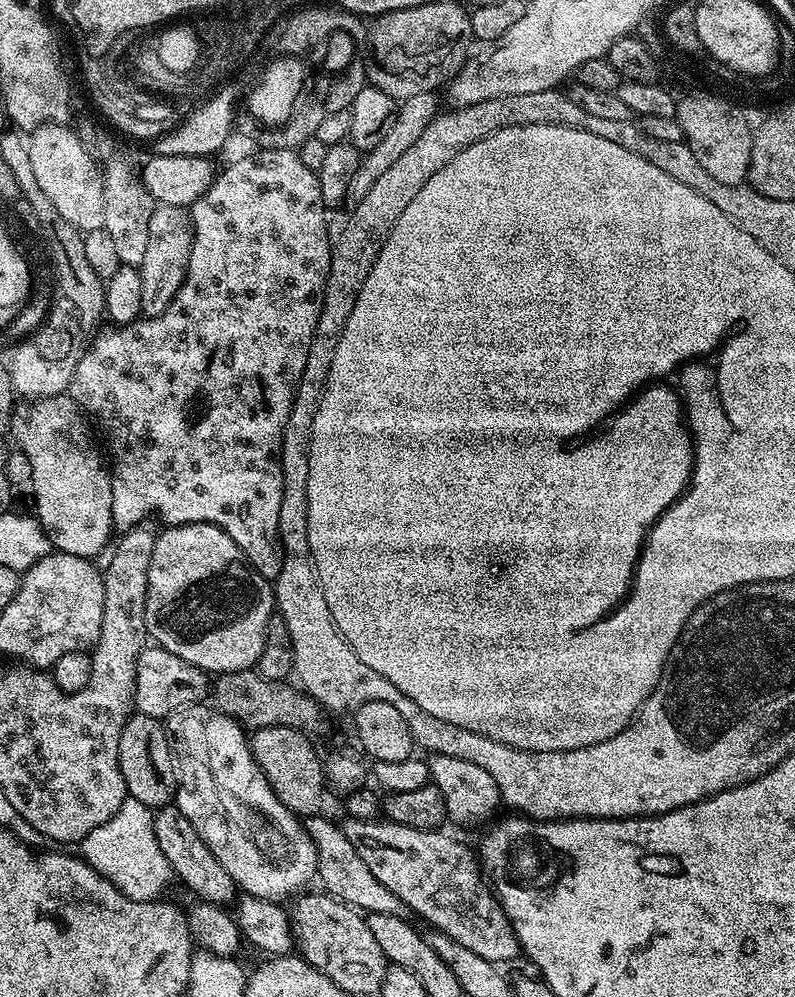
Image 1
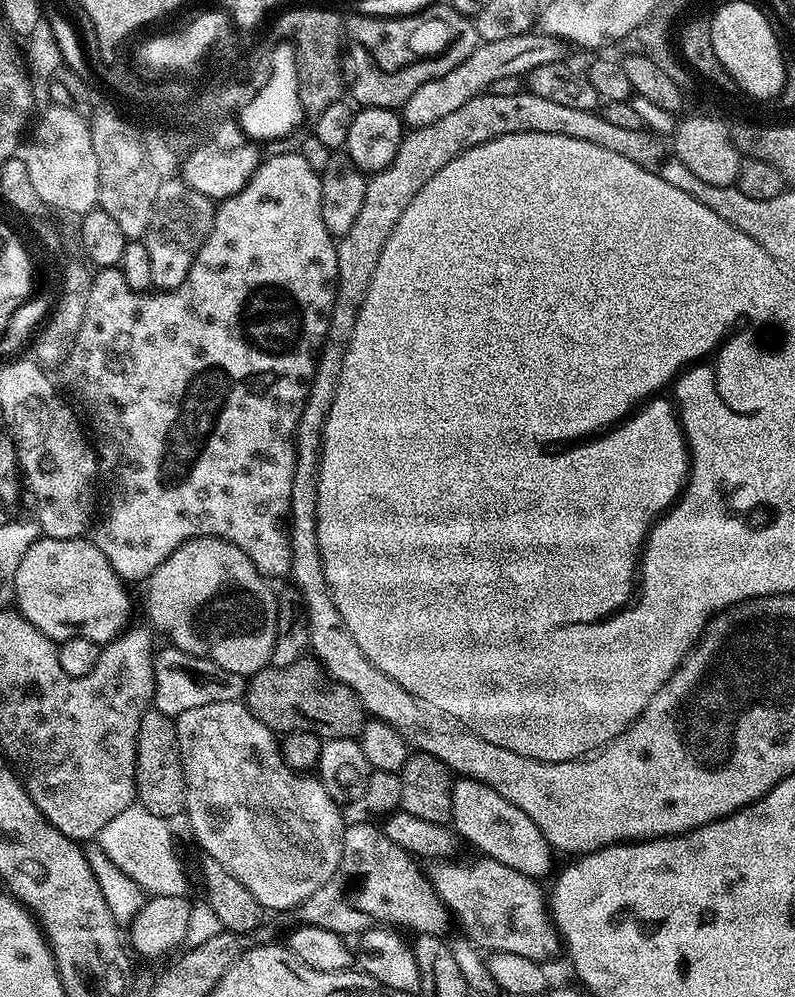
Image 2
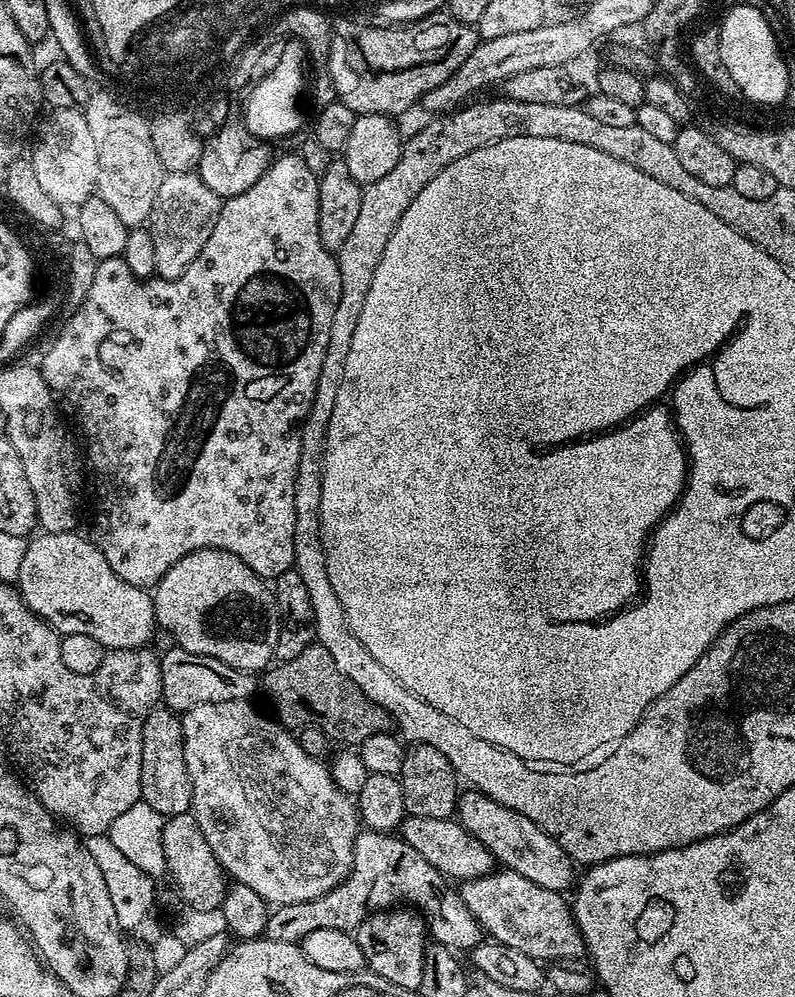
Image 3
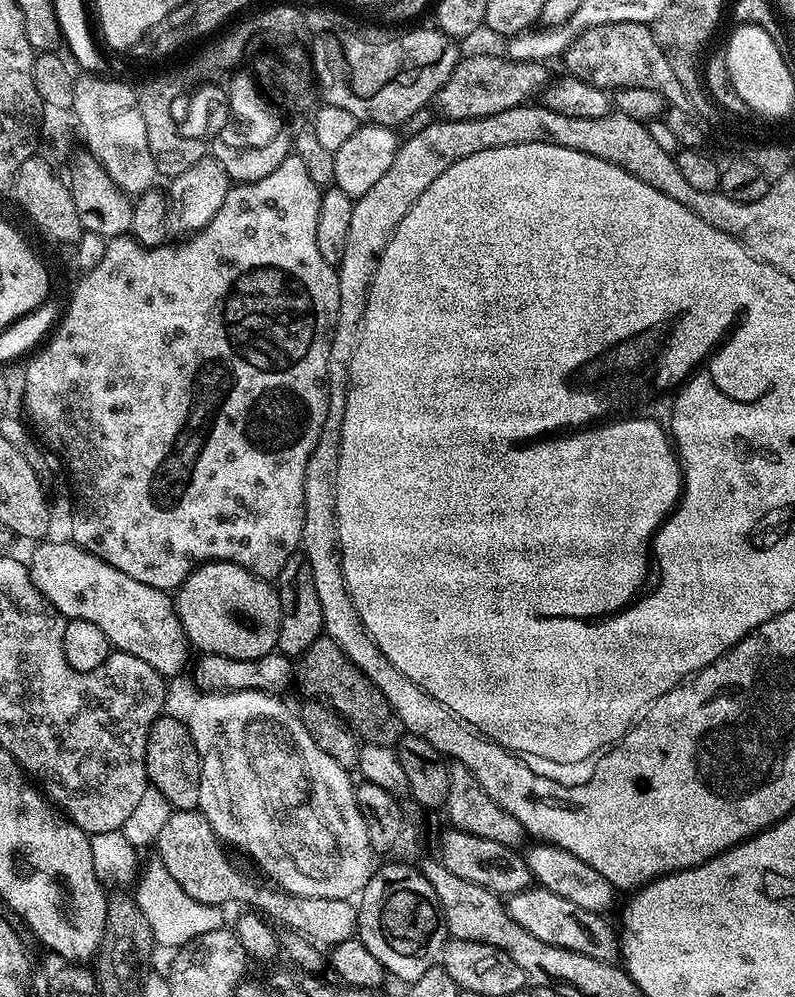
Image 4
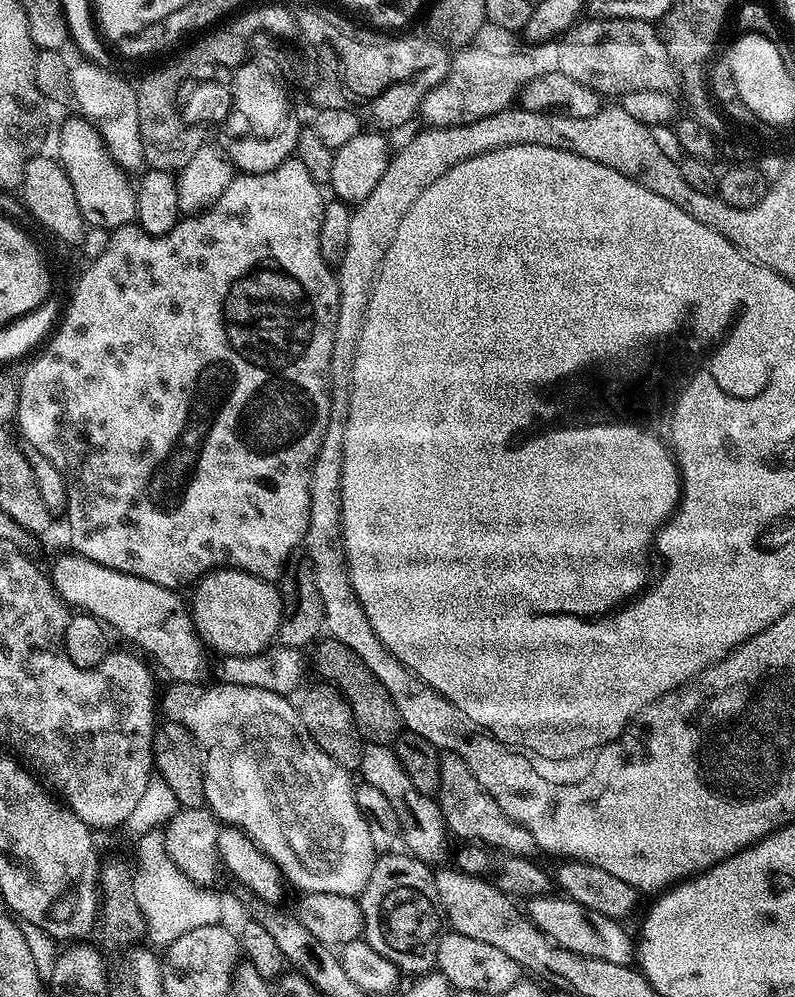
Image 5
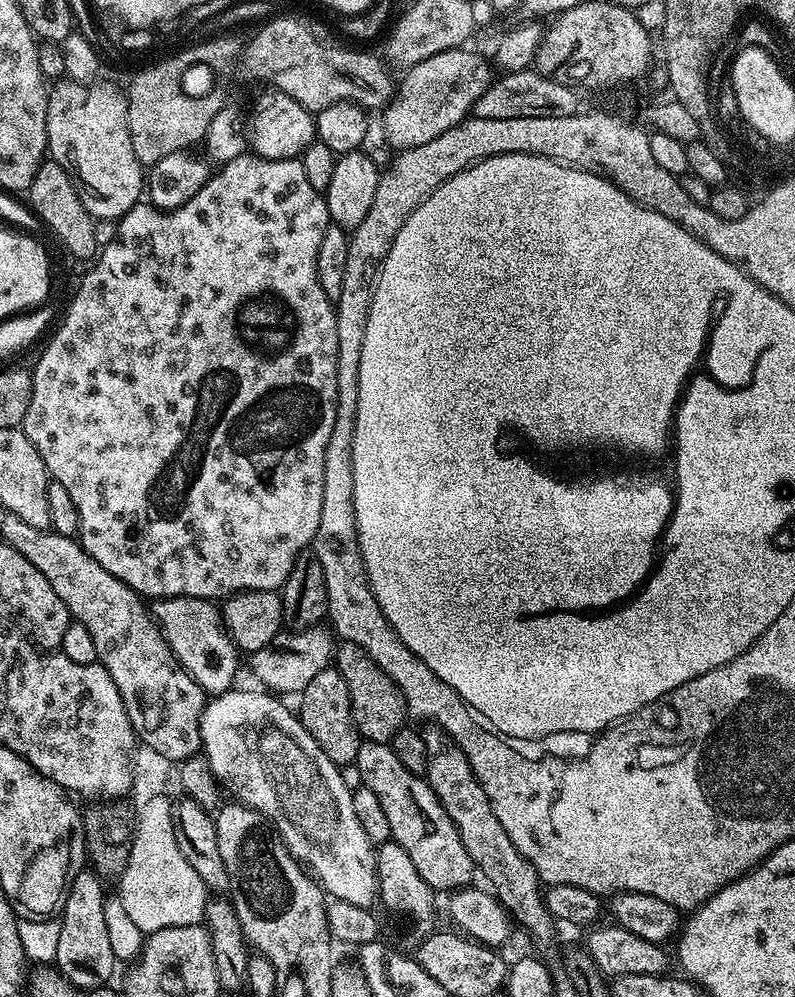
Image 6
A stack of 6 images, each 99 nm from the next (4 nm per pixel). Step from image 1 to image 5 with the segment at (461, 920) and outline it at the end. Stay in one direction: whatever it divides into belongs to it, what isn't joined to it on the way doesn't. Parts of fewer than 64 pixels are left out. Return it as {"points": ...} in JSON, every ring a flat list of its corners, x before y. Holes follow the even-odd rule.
{"points":[[561,895,537,896,527,901,526,915,532,925,558,948,586,958,602,958,602,962,614,962,614,966,631,965,637,959,638,948,633,933,631,936,621,921,606,918,606,914,598,914,598,910,590,910]]}

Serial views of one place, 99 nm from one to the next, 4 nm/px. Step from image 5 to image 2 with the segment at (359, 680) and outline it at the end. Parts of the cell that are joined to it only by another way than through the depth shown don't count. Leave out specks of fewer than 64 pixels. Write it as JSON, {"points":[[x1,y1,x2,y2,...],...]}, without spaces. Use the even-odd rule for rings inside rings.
{"points":[[301,658,285,668,263,668,247,681,246,703,250,711,277,734,309,732,321,741,350,739,359,737,366,723,365,710,354,690,329,678,315,658]]}

